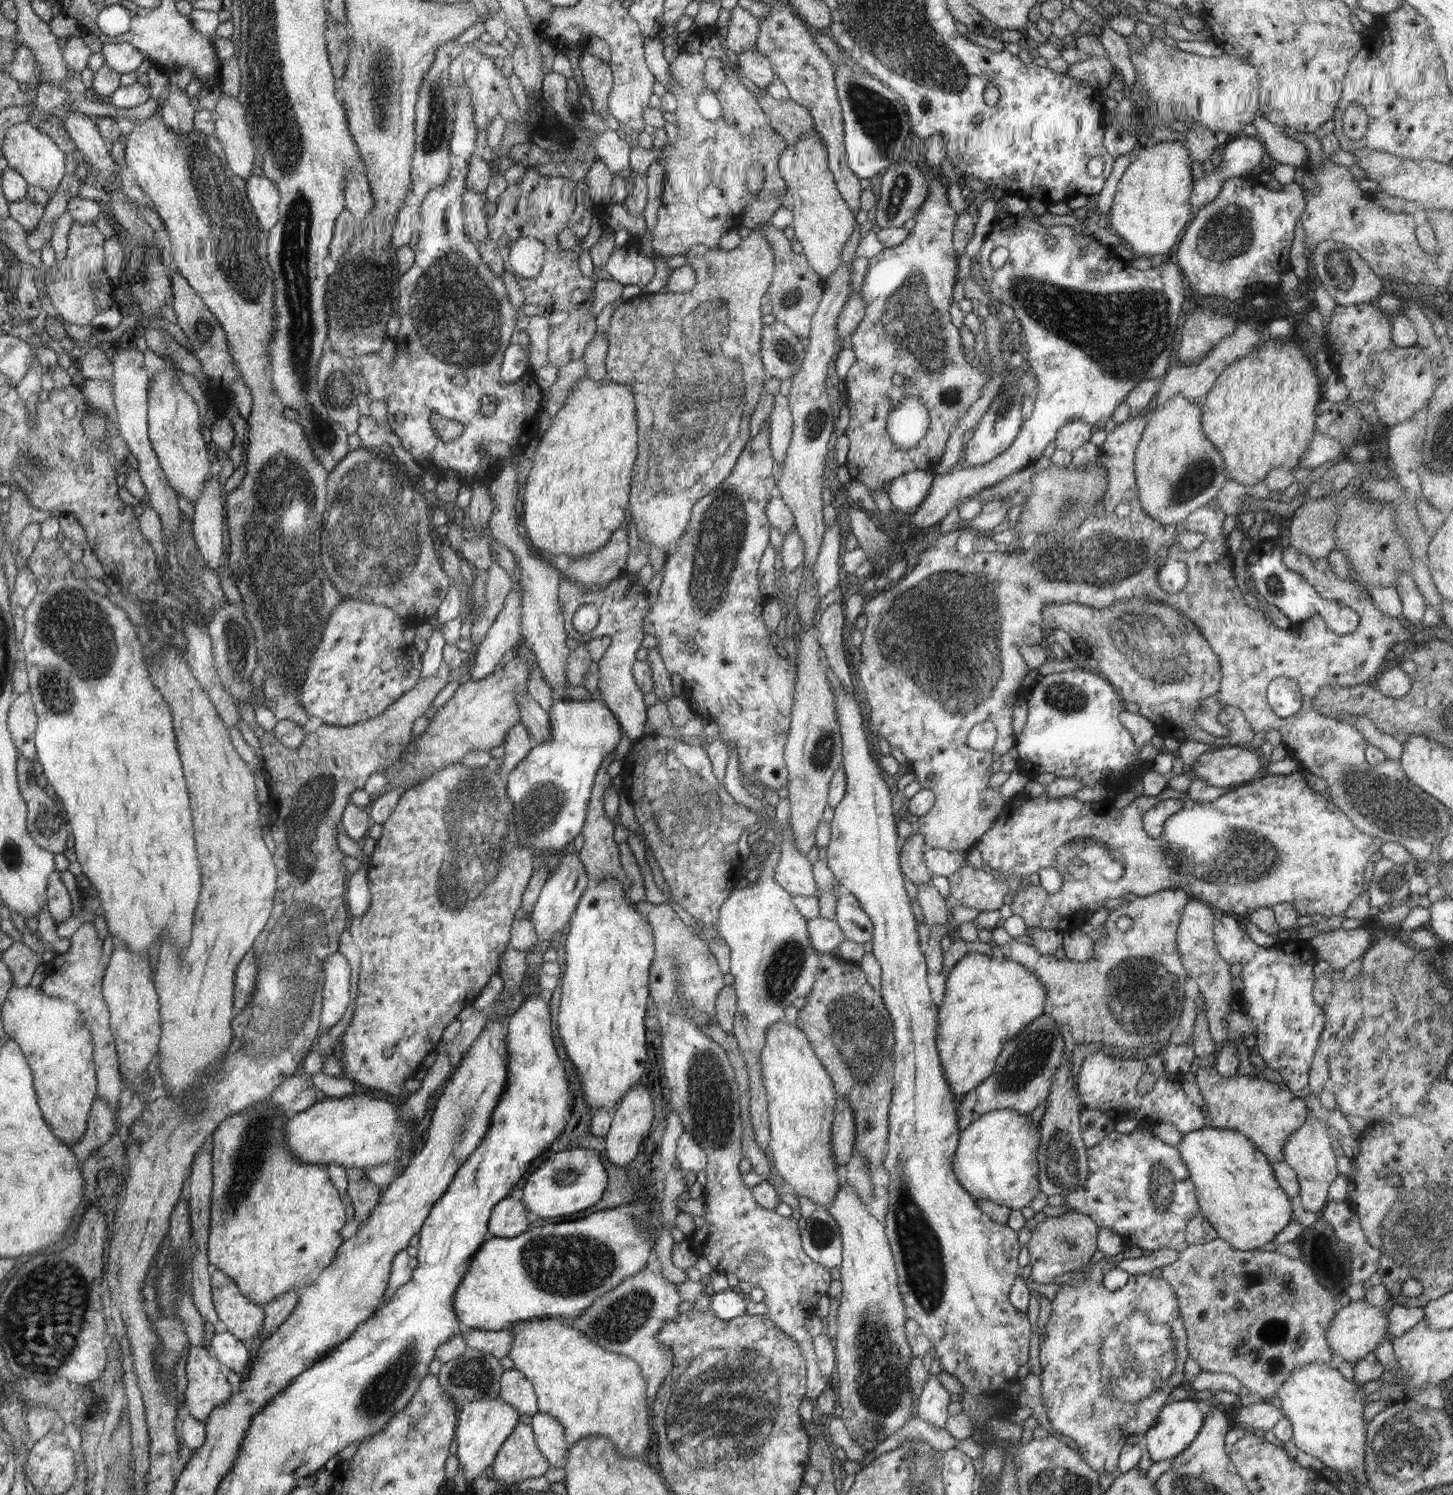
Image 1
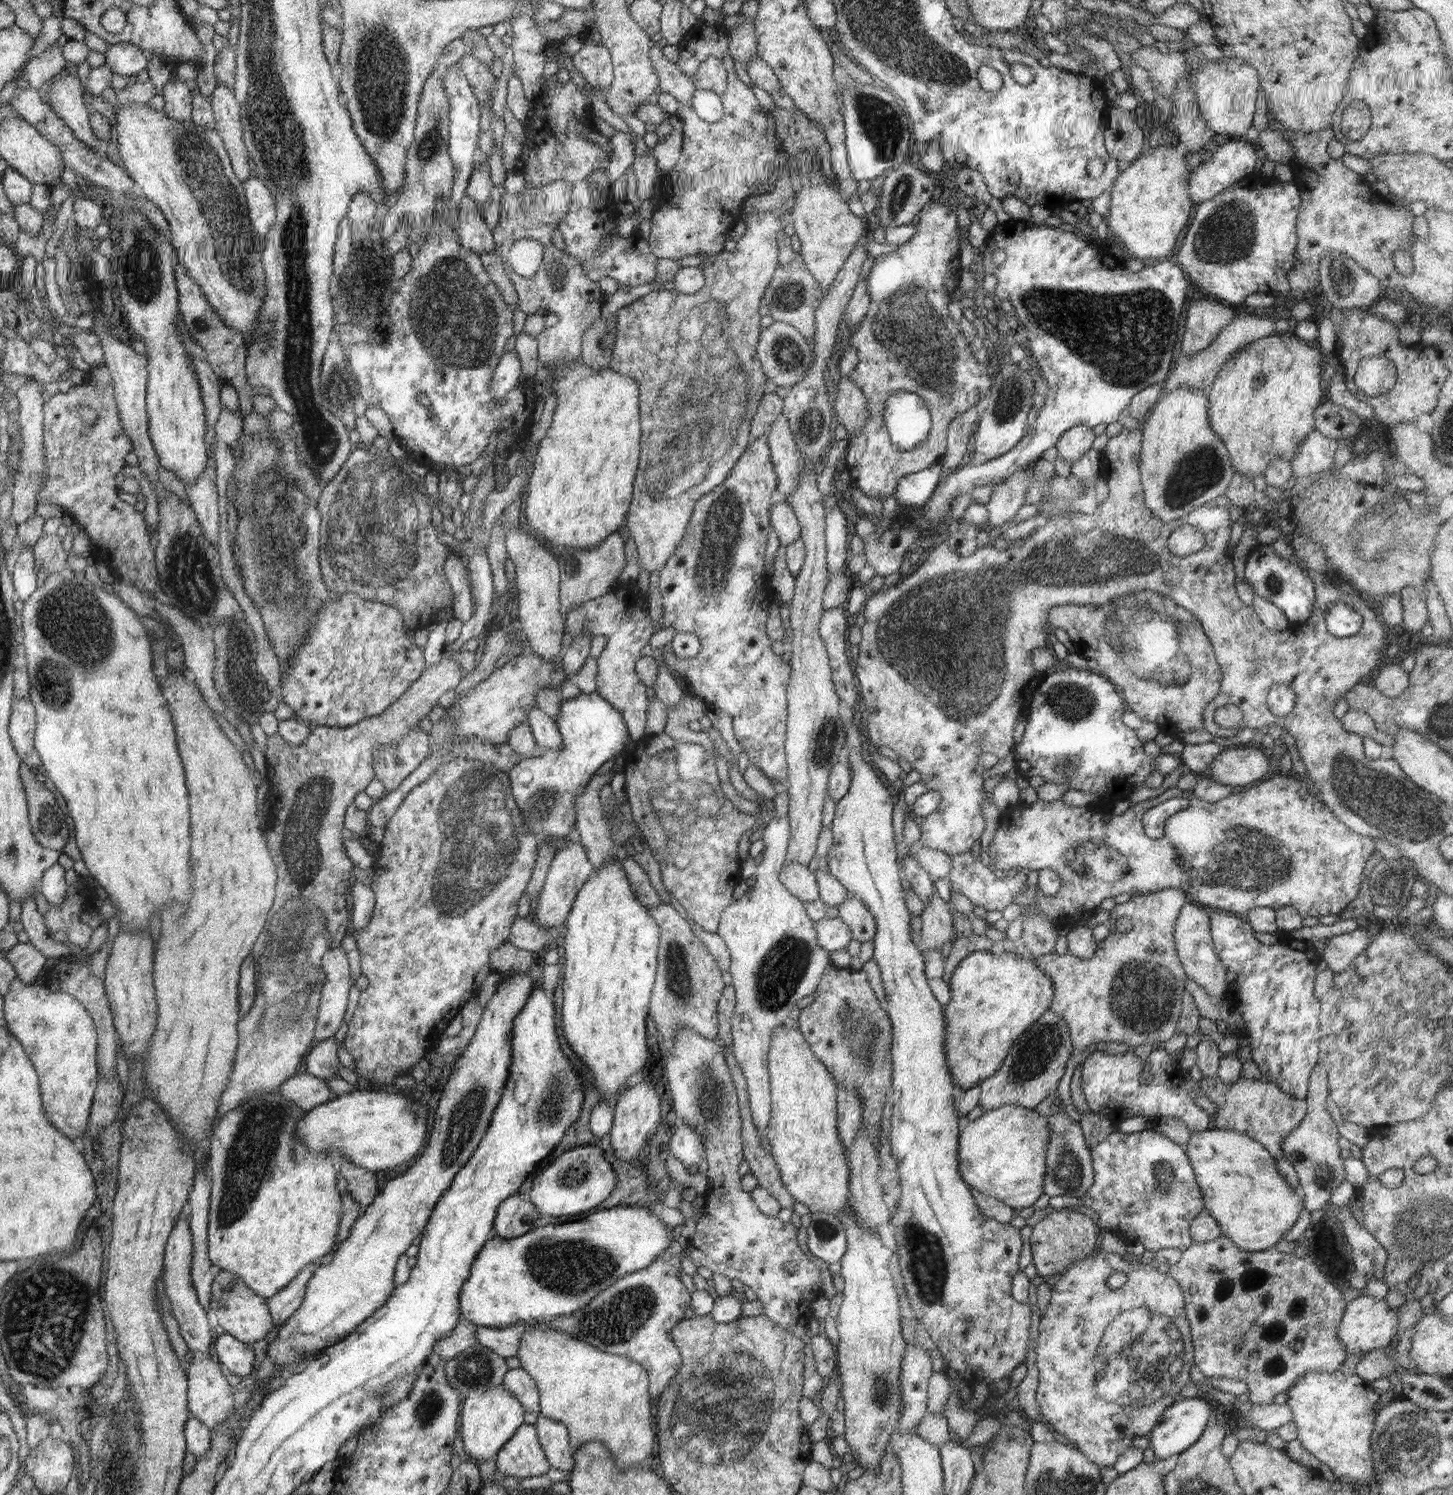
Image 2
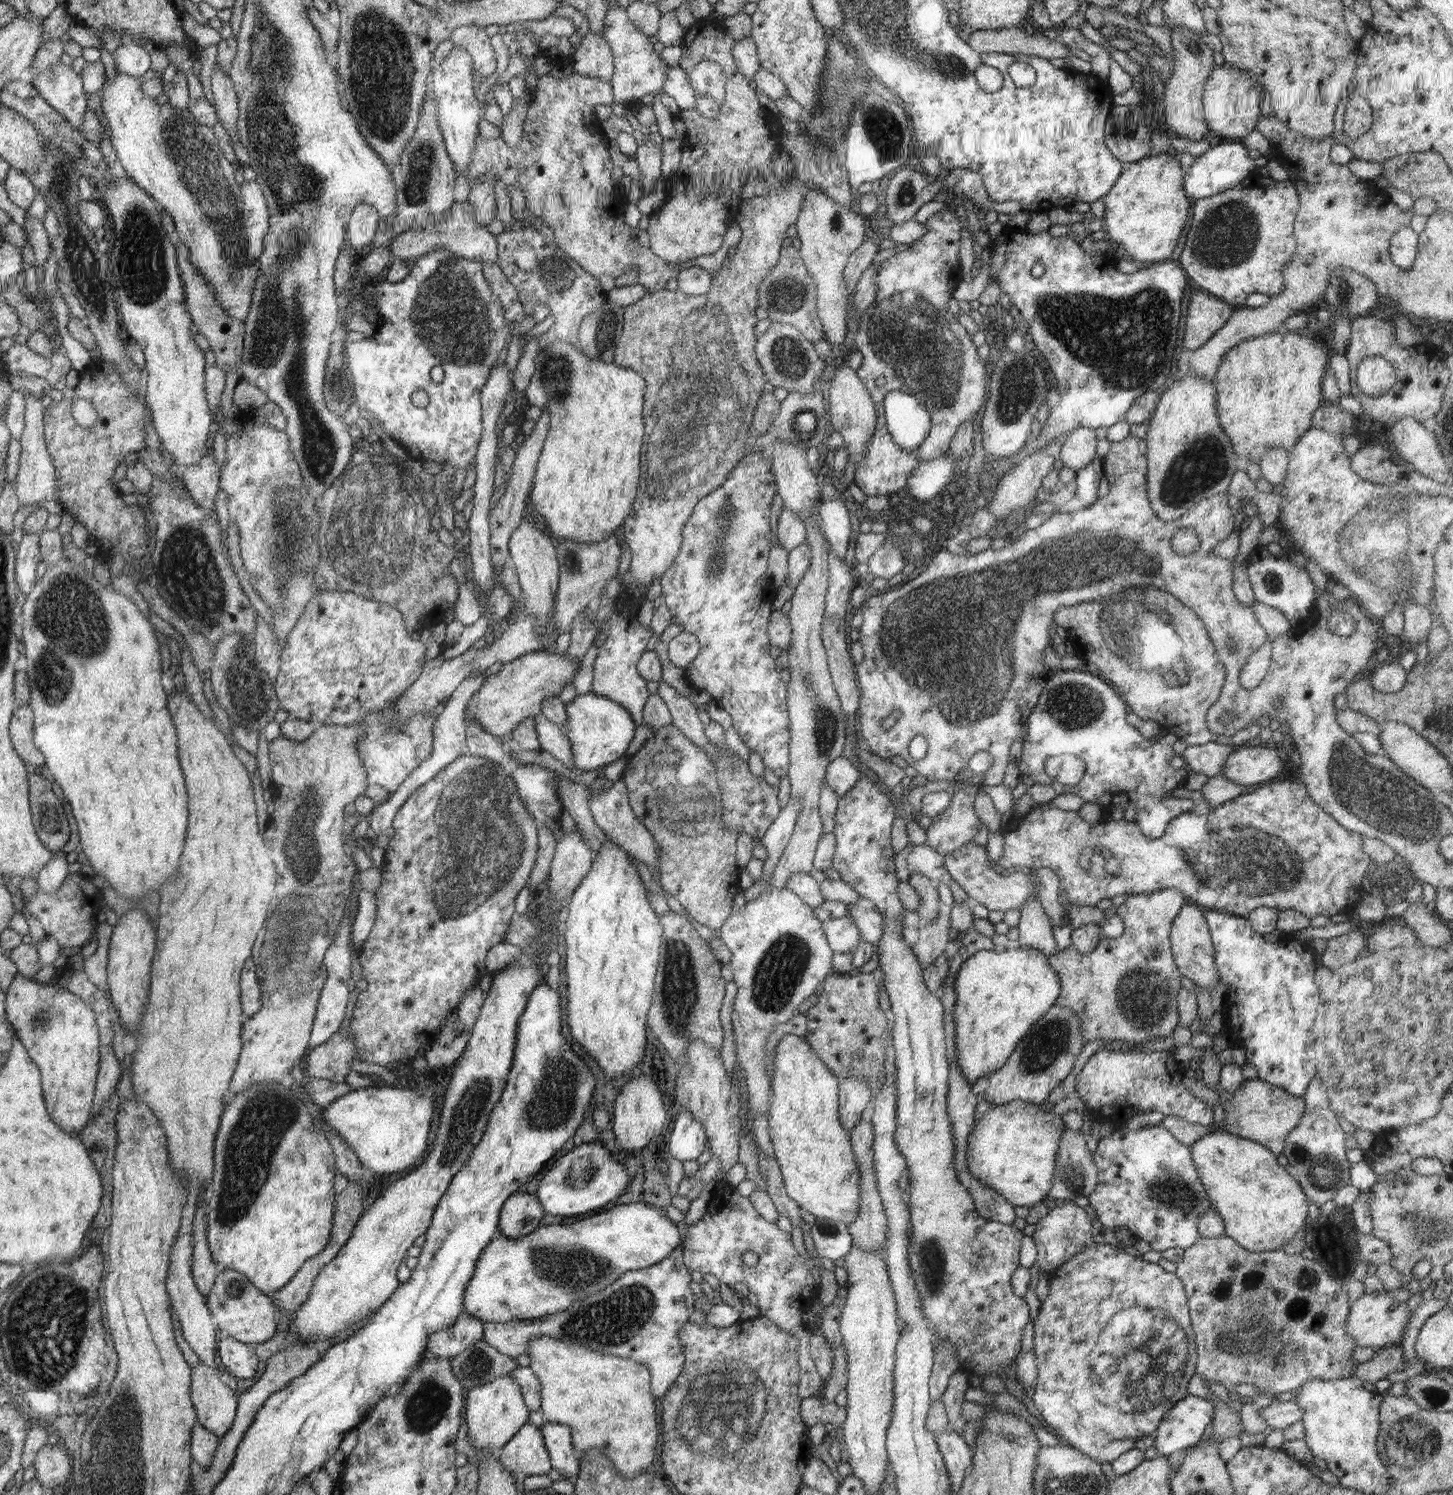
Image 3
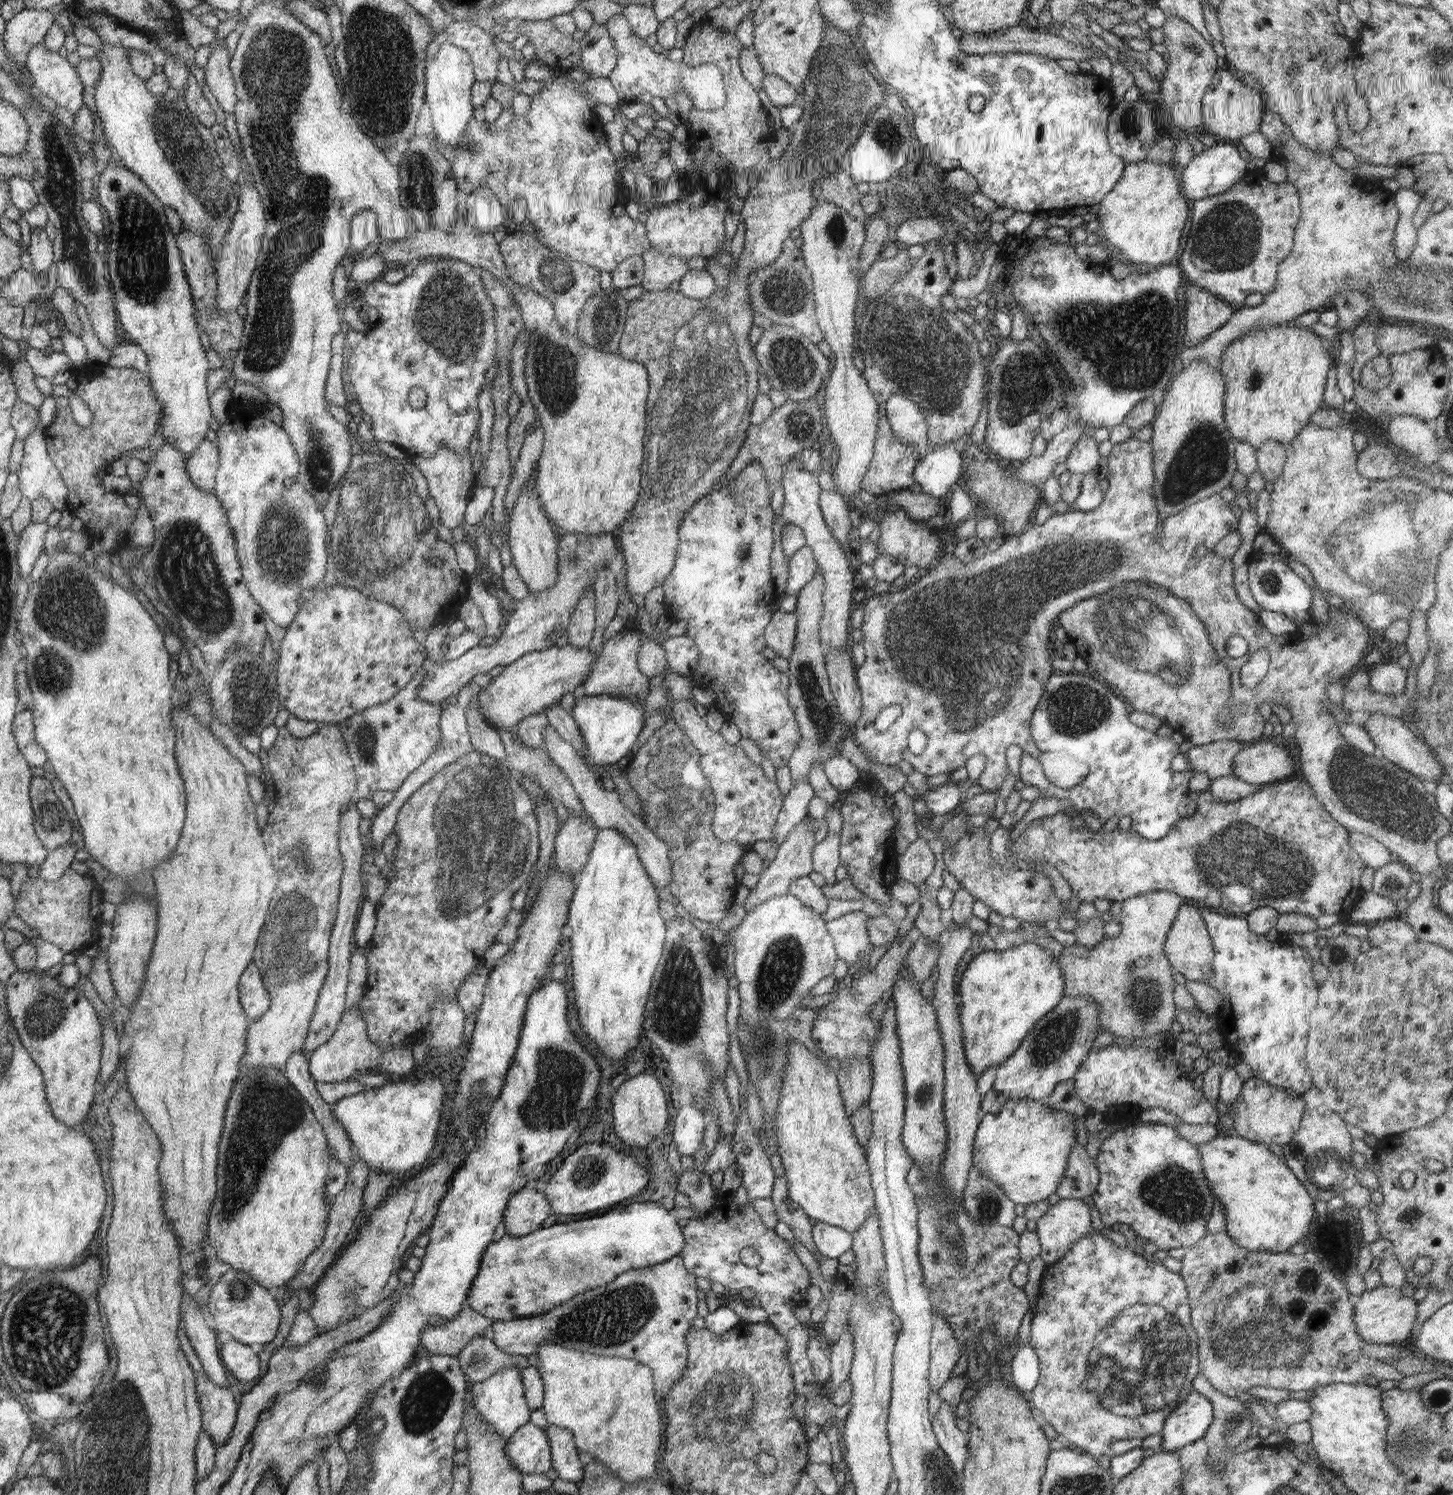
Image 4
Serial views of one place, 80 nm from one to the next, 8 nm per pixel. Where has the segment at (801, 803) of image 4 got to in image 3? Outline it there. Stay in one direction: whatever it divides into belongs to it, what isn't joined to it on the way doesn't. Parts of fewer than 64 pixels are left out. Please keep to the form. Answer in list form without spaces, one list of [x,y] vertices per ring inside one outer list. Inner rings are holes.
[[[790,798],[789,803],[781,809],[781,814],[770,826],[766,834],[759,840],[768,851],[768,858],[764,861],[761,878],[769,880],[777,864],[781,861],[782,852],[786,849],[790,837],[799,817],[801,802],[797,798]]]

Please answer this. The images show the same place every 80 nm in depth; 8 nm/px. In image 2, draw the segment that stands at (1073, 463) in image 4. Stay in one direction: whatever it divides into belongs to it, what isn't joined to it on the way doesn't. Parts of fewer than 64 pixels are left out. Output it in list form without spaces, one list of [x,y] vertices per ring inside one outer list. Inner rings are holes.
[[[1078,425],[1062,433],[1055,444],[1058,456],[1073,463],[1085,455],[1085,452],[1092,449],[1092,442],[1096,438],[1092,429]]]

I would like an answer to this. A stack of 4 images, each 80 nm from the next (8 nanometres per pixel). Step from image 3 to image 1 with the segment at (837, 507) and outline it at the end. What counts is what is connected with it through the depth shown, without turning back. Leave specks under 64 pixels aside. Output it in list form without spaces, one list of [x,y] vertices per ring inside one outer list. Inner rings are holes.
[[[835,521],[834,525],[825,530],[820,556],[812,565],[814,569],[814,583],[820,602],[829,592],[836,590],[840,584],[840,527]]]

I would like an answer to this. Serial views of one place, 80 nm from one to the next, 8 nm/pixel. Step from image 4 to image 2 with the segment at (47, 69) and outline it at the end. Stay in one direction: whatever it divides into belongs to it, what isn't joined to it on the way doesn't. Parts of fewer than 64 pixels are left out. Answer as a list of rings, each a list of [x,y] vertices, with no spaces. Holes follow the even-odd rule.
[[[65,69],[54,78],[56,82],[50,88],[49,100],[56,115],[76,134],[78,141],[102,152],[105,143],[96,138],[90,128],[91,108],[88,94],[82,87],[80,79]]]

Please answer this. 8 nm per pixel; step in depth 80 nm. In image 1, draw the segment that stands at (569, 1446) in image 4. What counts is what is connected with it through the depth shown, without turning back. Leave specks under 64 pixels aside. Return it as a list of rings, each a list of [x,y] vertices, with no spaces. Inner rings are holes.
[[[540,1410],[531,1415],[533,1433],[537,1447],[541,1449],[551,1465],[563,1468],[569,1443],[565,1439],[565,1428],[553,1416]]]

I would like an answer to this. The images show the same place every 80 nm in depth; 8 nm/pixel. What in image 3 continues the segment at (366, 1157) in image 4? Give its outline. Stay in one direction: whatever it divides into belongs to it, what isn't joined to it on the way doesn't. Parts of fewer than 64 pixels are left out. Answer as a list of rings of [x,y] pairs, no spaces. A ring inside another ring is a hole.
[[[395,1086],[354,1090],[329,1104],[318,1118],[323,1130],[332,1129],[347,1141],[361,1166],[376,1174],[400,1172],[424,1158],[426,1136],[432,1122],[434,1092],[430,1088],[420,1094],[412,1088]]]

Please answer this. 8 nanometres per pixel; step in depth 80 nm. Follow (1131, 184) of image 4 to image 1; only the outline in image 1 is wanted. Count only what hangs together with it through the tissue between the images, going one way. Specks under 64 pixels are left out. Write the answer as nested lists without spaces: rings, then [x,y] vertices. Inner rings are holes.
[[[1184,141],[1159,142],[1152,148],[1144,147],[1120,179],[1108,214],[1108,229],[1120,237],[1121,242],[1130,247],[1137,257],[1164,260],[1164,256],[1168,256],[1172,246],[1178,242],[1182,230],[1189,225],[1193,217],[1191,192],[1196,179],[1192,175],[1192,162]]]

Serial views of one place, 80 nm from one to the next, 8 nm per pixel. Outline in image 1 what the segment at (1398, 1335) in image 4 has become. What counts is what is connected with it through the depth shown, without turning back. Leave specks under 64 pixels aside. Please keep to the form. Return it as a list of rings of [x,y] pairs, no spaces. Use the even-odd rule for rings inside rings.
[[[1352,1301],[1339,1307],[1337,1315],[1331,1320],[1326,1340],[1337,1362],[1356,1362],[1370,1354],[1385,1339],[1391,1339],[1388,1332],[1389,1322],[1383,1308],[1372,1306],[1368,1301]]]

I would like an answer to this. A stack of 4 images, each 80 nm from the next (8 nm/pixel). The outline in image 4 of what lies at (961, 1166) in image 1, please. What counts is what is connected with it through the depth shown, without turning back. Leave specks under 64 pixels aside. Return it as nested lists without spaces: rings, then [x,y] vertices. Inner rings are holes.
[[[1008,1099],[1004,1105],[997,1106],[982,1118],[973,1142],[971,1164],[1002,1189],[1006,1197],[1015,1205],[1047,1200],[1060,1186],[1068,1153],[1073,1142],[1076,1141],[1075,1119],[1076,1116],[1071,1113],[1056,1111],[1045,1106],[1044,1102],[1036,1102],[1032,1099]]]

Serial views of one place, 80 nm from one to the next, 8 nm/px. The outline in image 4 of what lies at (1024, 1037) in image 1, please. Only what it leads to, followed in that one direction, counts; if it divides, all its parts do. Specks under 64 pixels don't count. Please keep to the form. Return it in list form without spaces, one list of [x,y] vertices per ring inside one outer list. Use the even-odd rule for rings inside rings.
[[[1063,996],[1045,1017],[1034,1023],[1013,1056],[998,1066],[993,1090],[1008,1099],[1045,1102],[1060,1082],[1076,1075],[1088,1057],[1093,1040],[1102,1032],[1097,1026],[1098,1013],[1097,1002],[1089,996]]]

